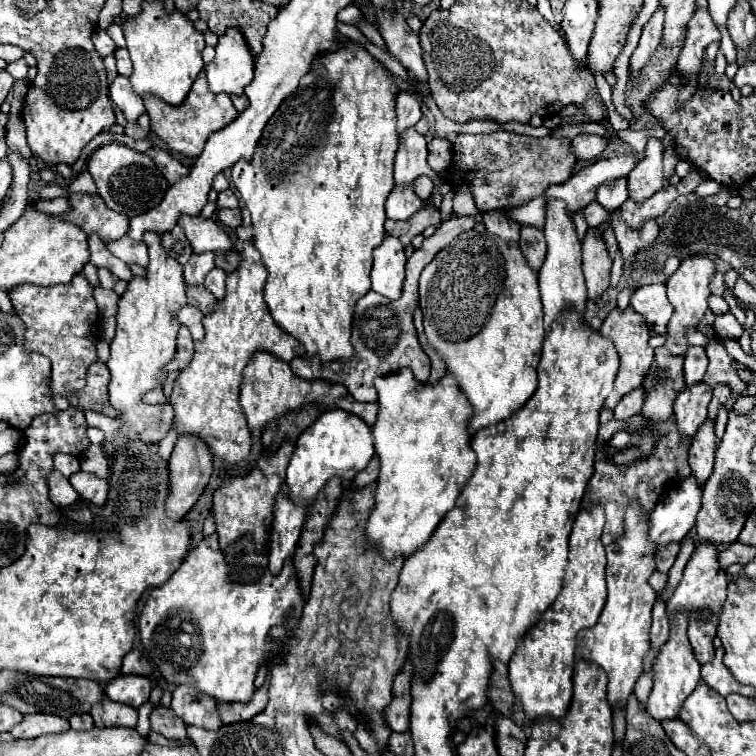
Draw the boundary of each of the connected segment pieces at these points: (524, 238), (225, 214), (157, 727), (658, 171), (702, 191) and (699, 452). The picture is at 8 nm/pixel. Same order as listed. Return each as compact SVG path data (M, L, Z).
M524 225L520 231L518 243L520 243L520 249L522 249L524 257L528 259L530 267L534 271L538 271L544 263L544 257L546 257L546 239L544 239L542 229L532 227L532 225Z
M218 209L218 211L216 211L216 215L218 215L218 221L220 221L222 225L232 227L232 229L240 227L240 223L242 223L240 209Z
M154 707L150 713L150 725L152 731L164 735L166 739L184 739L186 737L186 723L180 721L180 717L174 715L170 707Z
M650 137L648 145L646 145L646 157L628 175L630 199L644 201L644 199L652 197L656 191L660 191L662 187L664 187L662 143L654 137Z
M706 179L706 181L702 181L702 183L694 189L694 195L698 195L698 197L708 197L708 195L716 195L720 189L722 189L720 183L716 183L716 181L712 181L712 179Z
M706 419L704 425L700 425L696 437L692 437L692 445L690 445L690 467L700 483L704 483L712 473L714 453L716 453L714 421Z

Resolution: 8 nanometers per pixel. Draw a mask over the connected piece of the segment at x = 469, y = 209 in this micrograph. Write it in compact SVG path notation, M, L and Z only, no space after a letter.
M468 187L456 189L456 197L454 197L454 213L456 215L478 215L478 207L474 203L474 195Z

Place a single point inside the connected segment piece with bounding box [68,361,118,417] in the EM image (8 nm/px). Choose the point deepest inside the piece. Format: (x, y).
(94, 397)

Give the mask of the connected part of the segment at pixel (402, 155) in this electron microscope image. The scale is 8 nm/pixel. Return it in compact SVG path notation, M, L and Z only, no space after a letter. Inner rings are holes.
M414 127L400 133L400 145L394 159L394 181L396 185L404 185L404 183L412 183L420 175L430 177L434 183L434 189L427 204L434 206L434 193L444 183L444 179L442 182L440 174L430 169L426 157L428 157L428 151L426 151L424 135L420 135Z

